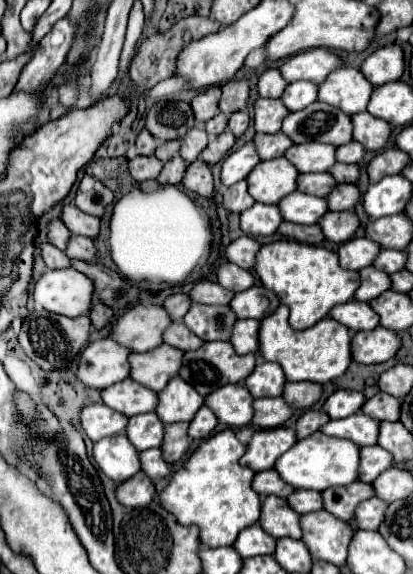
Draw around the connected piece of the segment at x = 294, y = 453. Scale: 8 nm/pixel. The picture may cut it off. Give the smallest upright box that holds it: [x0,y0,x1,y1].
[273,431,359,491]

